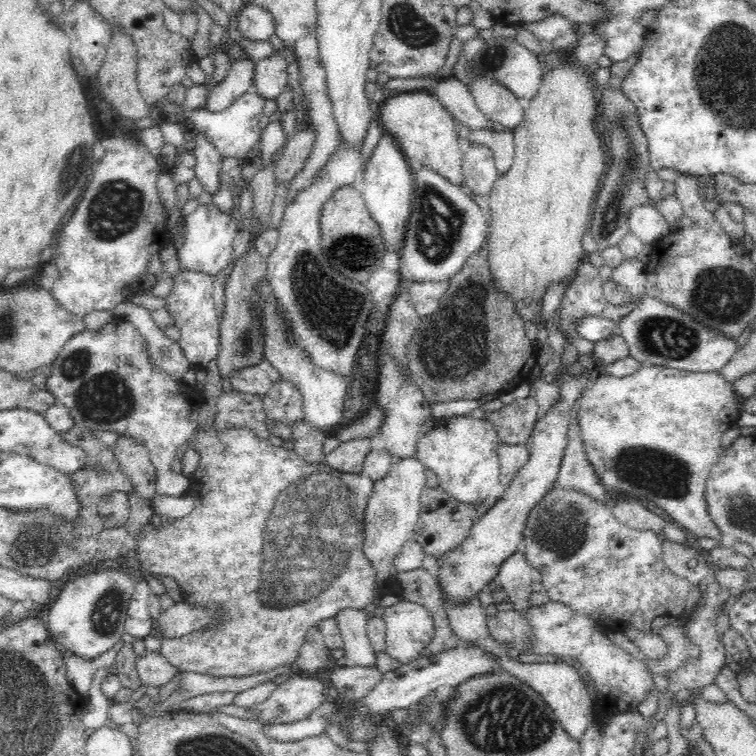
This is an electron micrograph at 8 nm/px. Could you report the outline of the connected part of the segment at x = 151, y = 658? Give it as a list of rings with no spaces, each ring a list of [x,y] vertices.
[[[147,650],[145,654],[136,656],[135,662],[141,684],[146,684],[151,691],[156,686],[168,684],[180,671],[164,655]]]

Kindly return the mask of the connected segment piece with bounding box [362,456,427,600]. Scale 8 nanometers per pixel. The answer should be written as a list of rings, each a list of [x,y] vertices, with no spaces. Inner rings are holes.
[[[412,456],[399,459],[397,463],[392,464],[387,474],[374,482],[371,488],[363,515],[362,550],[370,564],[378,571],[376,592],[380,600],[387,594],[403,596],[400,583],[396,581],[398,570],[394,568],[393,560],[404,543],[413,538],[421,509],[421,492],[426,484],[426,467],[416,456]]]

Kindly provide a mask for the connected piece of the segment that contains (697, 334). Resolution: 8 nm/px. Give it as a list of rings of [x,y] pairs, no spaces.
[[[625,258],[622,264],[613,268],[612,272],[612,280],[630,292],[630,297],[636,303],[636,308],[617,322],[618,335],[628,345],[629,356],[646,367],[669,367],[696,373],[720,373],[737,352],[737,340],[728,339],[716,331],[706,329],[704,325],[682,313],[682,310],[650,297],[644,288],[644,274],[644,262],[636,258]]]

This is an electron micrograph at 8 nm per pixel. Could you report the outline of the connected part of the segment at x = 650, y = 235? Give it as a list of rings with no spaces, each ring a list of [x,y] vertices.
[[[652,203],[630,209],[628,224],[629,232],[634,233],[643,243],[651,245],[670,232],[662,213],[656,210]]]

